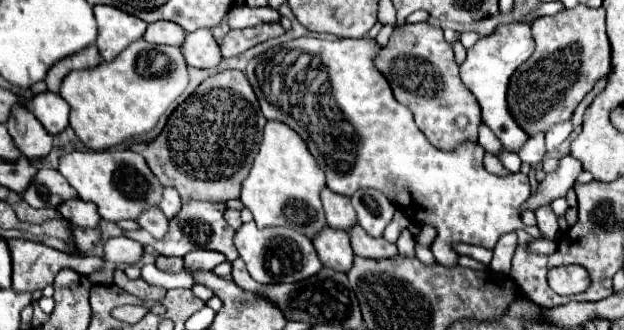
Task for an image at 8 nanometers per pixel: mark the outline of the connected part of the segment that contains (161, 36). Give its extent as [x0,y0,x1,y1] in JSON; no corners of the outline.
[143,22,183,46]

